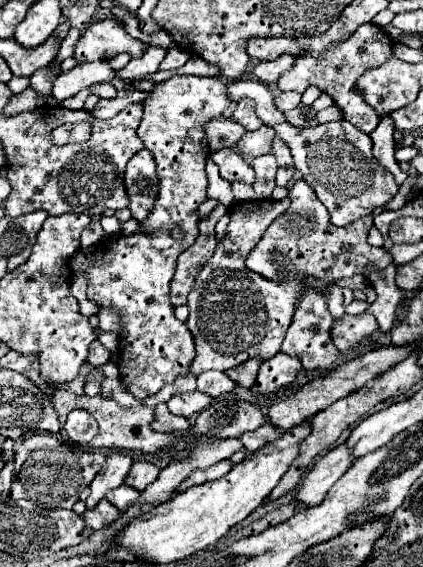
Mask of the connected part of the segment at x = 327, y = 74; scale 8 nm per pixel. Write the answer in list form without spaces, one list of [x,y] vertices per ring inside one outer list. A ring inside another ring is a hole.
[[[368,22],[368,24],[362,24],[352,36],[348,36],[346,40],[340,40],[338,44],[330,46],[322,54],[300,52],[296,56],[294,66],[290,70],[286,70],[278,78],[276,84],[278,84],[280,90],[294,90],[294,92],[300,92],[300,94],[308,86],[318,86],[324,94],[332,96],[334,104],[342,110],[344,120],[354,124],[358,130],[370,134],[378,126],[380,116],[376,112],[372,112],[372,108],[362,100],[362,96],[358,96],[356,78],[362,76],[362,72],[366,72],[368,68],[382,66],[390,56],[392,56],[392,40],[390,40],[390,36],[380,26]]]

